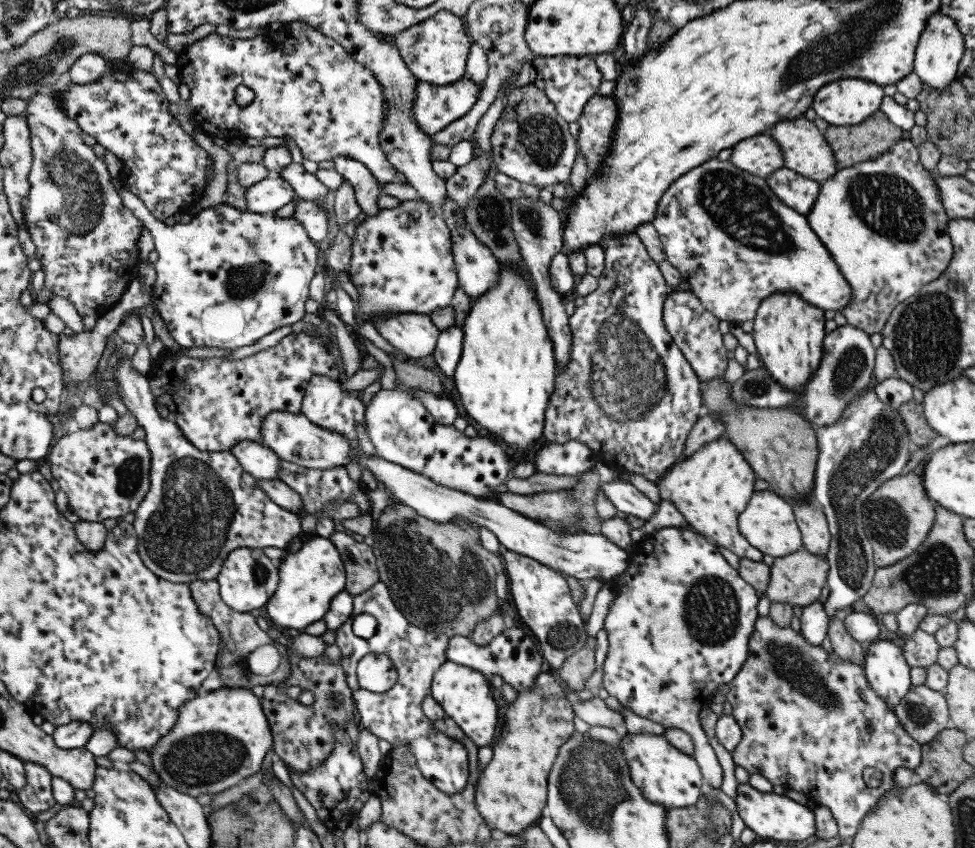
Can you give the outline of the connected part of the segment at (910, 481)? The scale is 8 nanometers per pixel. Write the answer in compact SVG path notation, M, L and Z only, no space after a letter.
M905 473L883 481L861 504L862 527L872 548L876 567L895 564L915 552L930 531L934 521L934 505L925 492L919 475Z

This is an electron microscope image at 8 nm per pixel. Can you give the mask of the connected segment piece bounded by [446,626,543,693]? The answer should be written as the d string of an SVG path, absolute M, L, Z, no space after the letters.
M515 626L509 629L504 628L495 638L483 646L475 644L466 636L450 636L446 642L446 660L467 666L488 679L499 676L505 684L509 684L517 693L533 688L537 676L541 674L541 664L543 664L534 637L524 634L520 627Z

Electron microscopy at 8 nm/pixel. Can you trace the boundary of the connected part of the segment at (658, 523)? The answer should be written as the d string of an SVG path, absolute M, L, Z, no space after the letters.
M661 500L657 504L655 514L652 514L651 518L648 518L639 529L630 527L629 537L632 543L643 541L647 536L662 527L685 527L693 531L693 527L687 524L671 501Z

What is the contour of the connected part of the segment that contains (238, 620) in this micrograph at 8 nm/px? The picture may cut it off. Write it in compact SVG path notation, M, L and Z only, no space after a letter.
M203 578L201 580L194 580L188 583L190 588L190 595L195 601L195 604L199 607L199 610L208 616L213 626L217 629L218 638L222 640L224 649L216 653L214 669L219 677L219 684L222 684L222 688L236 688L246 685L261 686L265 685L277 685L281 681L285 681L289 677L288 654L282 651L280 657L280 663L277 666L277 670L268 676L257 676L257 674L251 674L247 665L245 664L245 658L247 654L252 650L255 650L258 646L271 645L272 640L265 634L265 631L261 631L255 623L255 617L250 612L235 612L231 610L218 595L218 584L215 579L209 580Z

